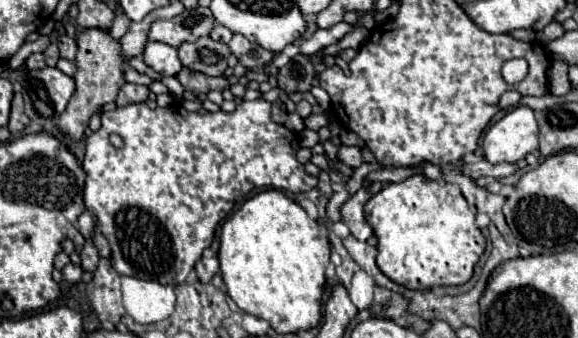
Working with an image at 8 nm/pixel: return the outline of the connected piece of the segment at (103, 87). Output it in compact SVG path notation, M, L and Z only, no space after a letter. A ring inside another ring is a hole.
M101 28L83 30L77 38L77 44L79 44L79 52L75 58L77 72L73 76L77 90L71 96L67 108L61 112L59 122L57 122L57 128L65 136L69 136L71 142L79 142L83 138L91 116L97 114L103 108L103 104L115 102L119 88L125 84L125 78L123 78L125 60L123 60L123 54L119 52L119 40L113 40L109 30L107 32L103 32Z

